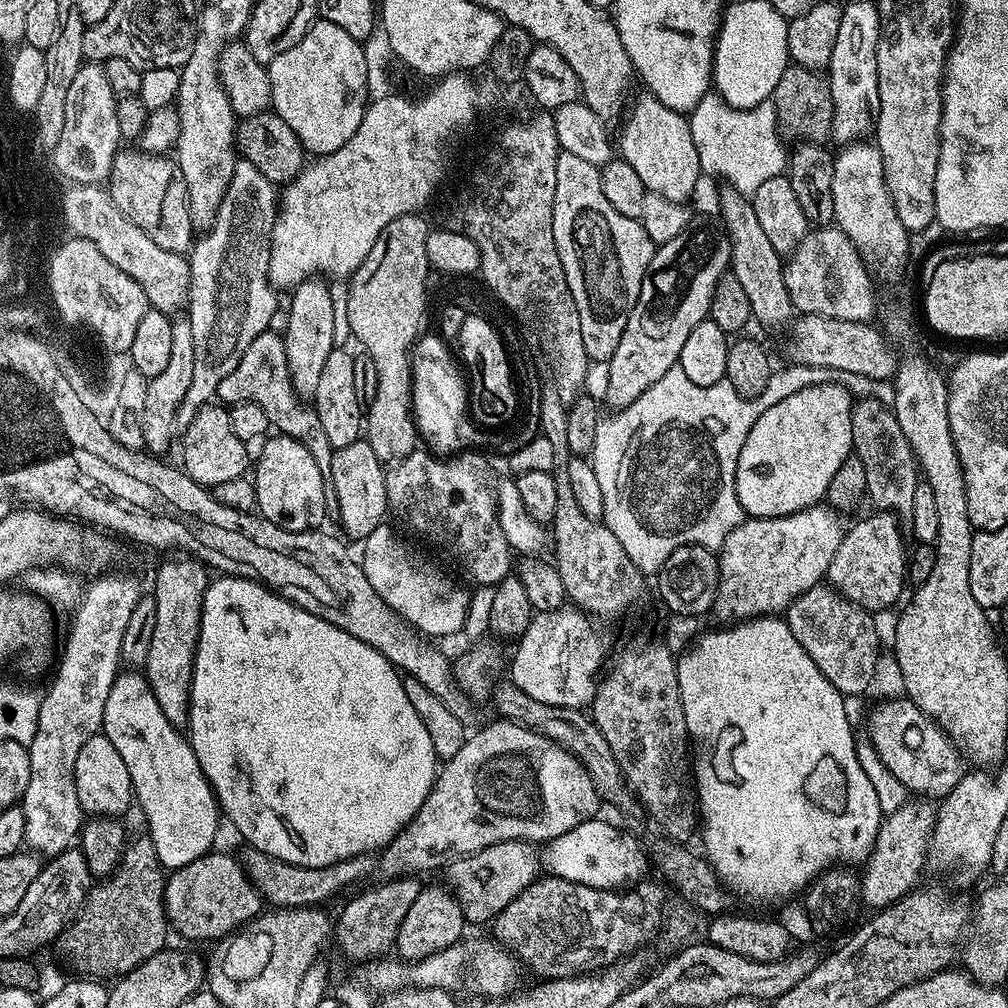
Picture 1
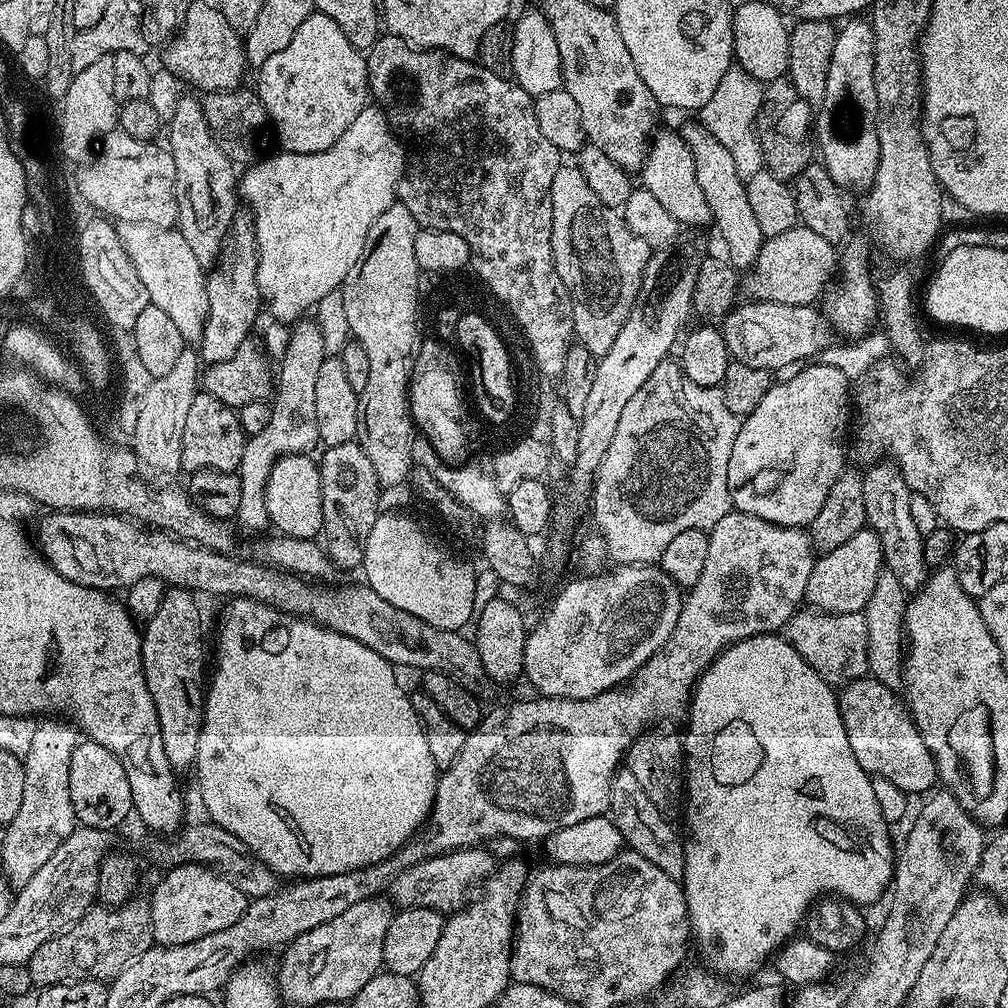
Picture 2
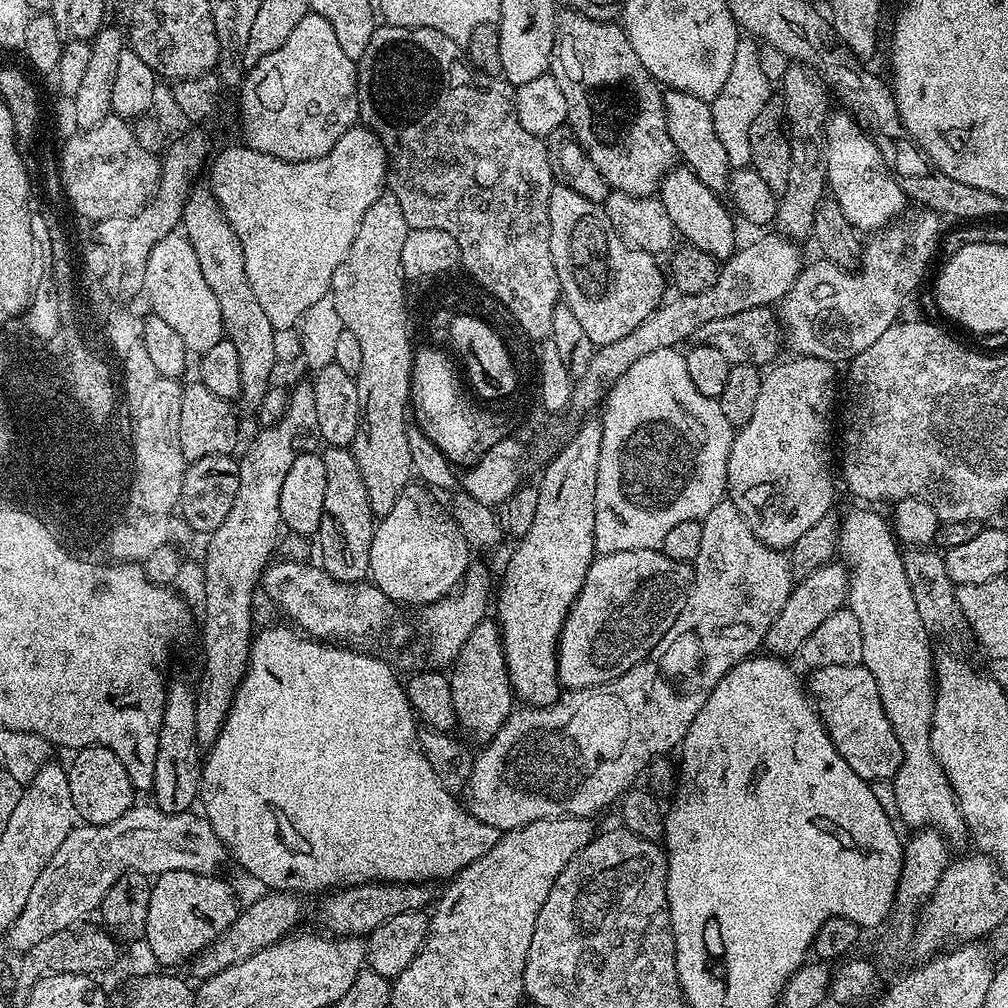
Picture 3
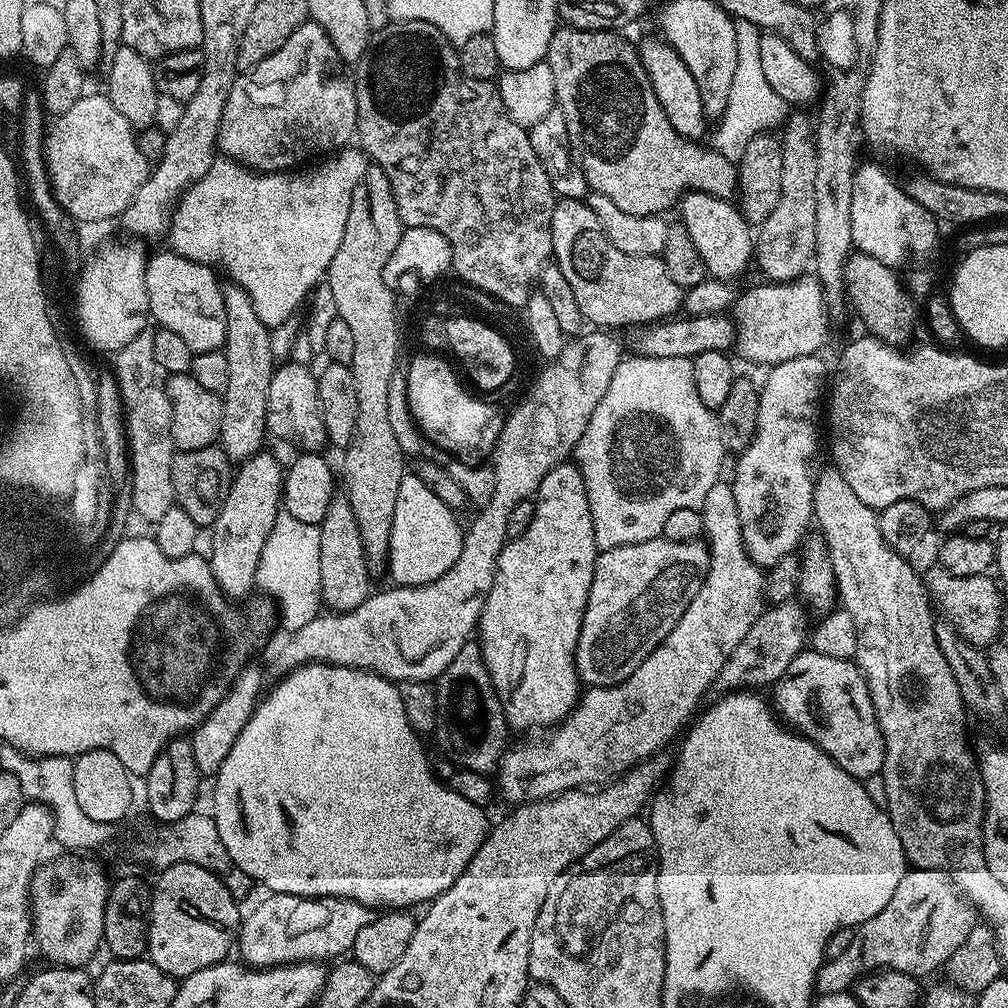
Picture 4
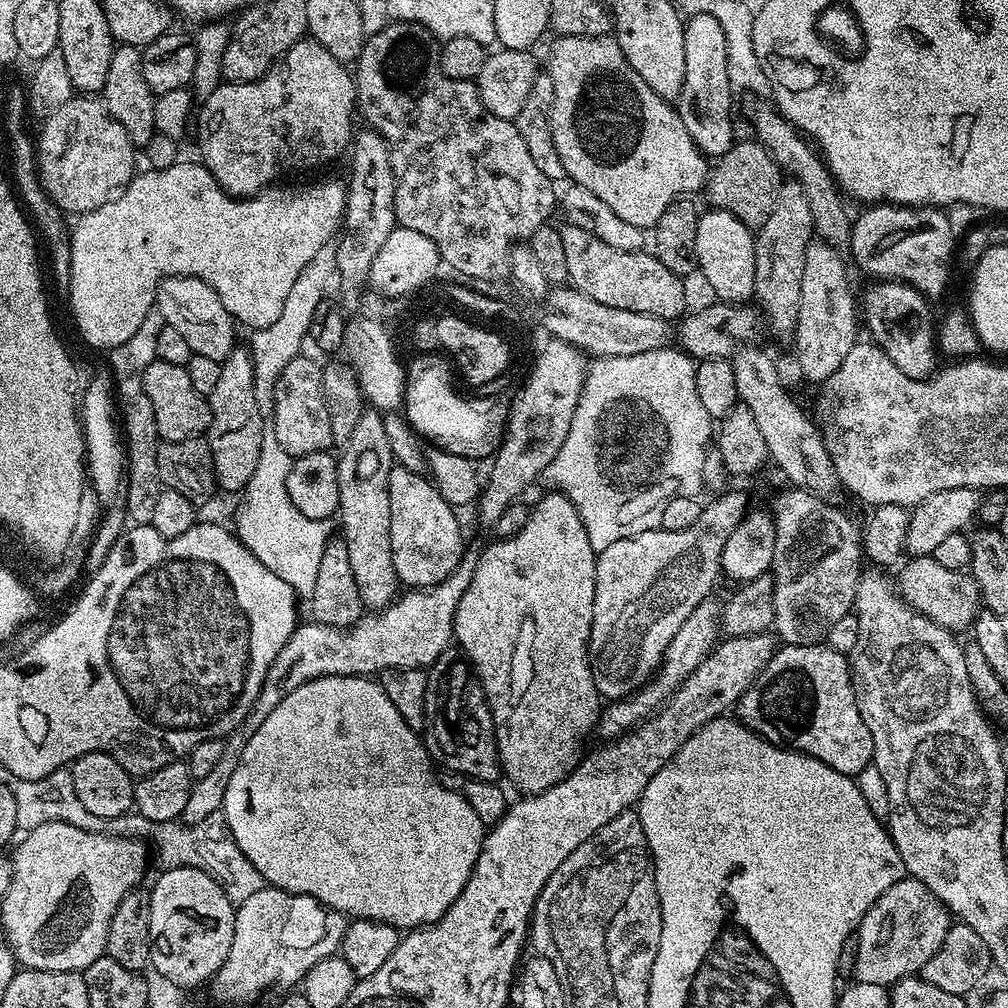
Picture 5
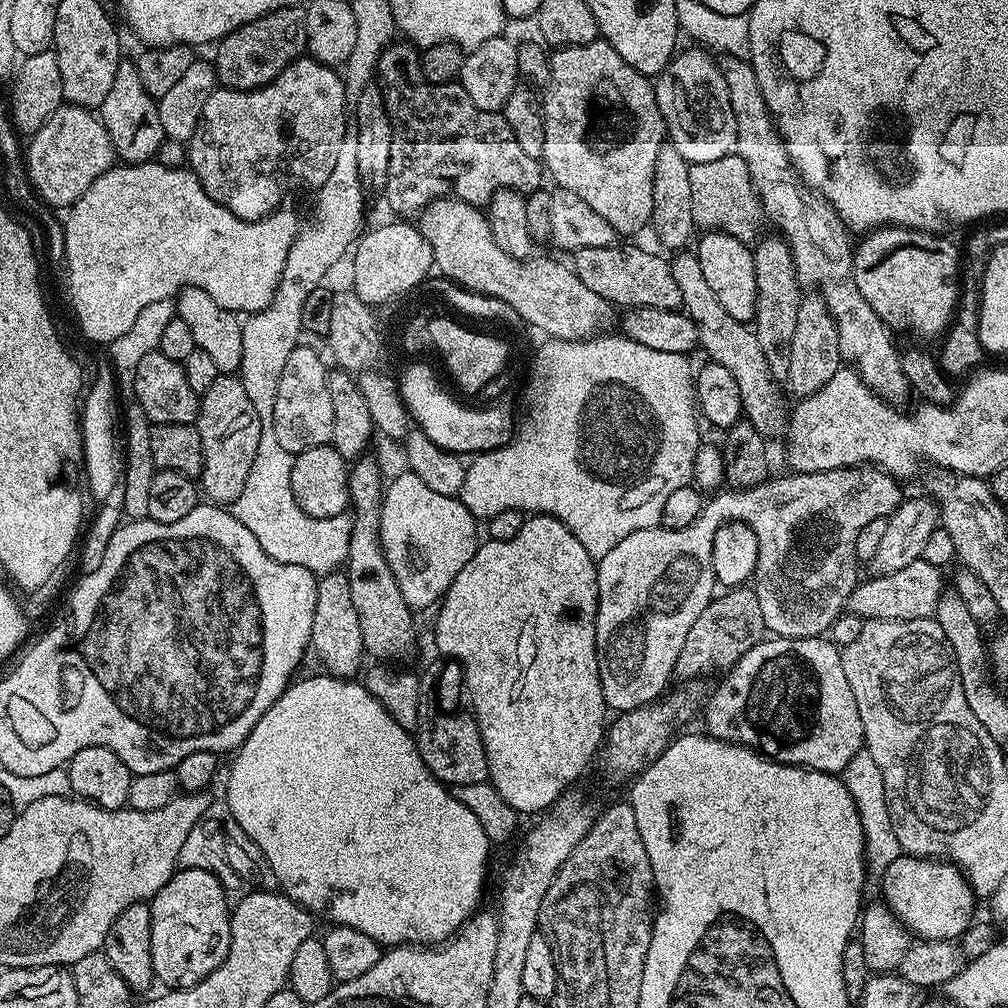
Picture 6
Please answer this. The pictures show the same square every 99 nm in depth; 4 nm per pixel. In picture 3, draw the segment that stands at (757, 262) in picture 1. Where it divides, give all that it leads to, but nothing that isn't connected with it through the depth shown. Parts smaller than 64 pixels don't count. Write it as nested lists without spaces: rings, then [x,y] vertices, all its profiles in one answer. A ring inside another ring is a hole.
[[[668,90],[664,92],[664,113],[670,138],[674,142],[679,159],[702,182],[702,186],[710,186],[717,194],[728,187],[728,178],[732,163],[726,158],[726,149],[718,139],[718,130],[714,130],[714,114],[709,101],[694,98],[689,92]]]

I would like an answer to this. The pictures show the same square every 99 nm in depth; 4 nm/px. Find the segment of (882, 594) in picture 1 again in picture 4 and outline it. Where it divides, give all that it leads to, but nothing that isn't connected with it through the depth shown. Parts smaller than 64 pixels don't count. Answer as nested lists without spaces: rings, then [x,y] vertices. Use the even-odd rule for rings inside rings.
[[[792,598],[785,600],[782,604],[765,607],[754,622],[754,626],[750,626],[746,638],[742,638],[742,642],[738,642],[738,646],[734,646],[730,658],[726,658],[718,677],[719,687],[724,687],[724,690],[752,690],[757,687],[755,684],[765,684],[765,686],[775,684],[776,680],[782,678],[782,674],[786,672],[786,666],[790,666],[790,662],[794,662],[797,654],[805,651],[806,641],[810,636],[810,620],[808,624],[807,614],[809,615],[805,605]]]

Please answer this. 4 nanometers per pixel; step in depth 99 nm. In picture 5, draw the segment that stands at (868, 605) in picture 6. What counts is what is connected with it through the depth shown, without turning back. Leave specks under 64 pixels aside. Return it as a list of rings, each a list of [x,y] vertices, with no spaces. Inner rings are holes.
[[[930,555],[911,557],[899,572],[898,595],[908,607],[953,634],[960,634],[963,628],[964,631],[971,629],[977,612],[981,611],[982,601],[976,580],[967,571],[946,570],[946,566],[934,562]]]

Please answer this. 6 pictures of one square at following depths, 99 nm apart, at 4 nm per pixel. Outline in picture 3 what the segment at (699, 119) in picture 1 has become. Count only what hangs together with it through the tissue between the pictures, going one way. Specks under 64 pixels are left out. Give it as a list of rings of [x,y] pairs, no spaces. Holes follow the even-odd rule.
[[[737,39],[730,78],[726,78],[726,86],[722,86],[720,93],[710,101],[714,114],[714,130],[718,130],[718,139],[726,149],[726,158],[730,158],[733,169],[751,165],[750,122],[754,122],[754,118],[758,118],[758,110],[762,110],[762,106],[766,106],[773,99],[774,84],[766,78],[762,70],[761,55],[761,45],[755,39]]]

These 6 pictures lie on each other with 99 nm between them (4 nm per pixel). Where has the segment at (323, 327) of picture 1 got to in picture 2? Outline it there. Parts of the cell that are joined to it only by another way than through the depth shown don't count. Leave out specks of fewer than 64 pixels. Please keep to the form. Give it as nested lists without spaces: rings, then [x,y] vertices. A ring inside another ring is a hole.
[[[301,318],[291,325],[289,334],[289,346],[286,347],[286,354],[283,354],[278,360],[278,371],[275,373],[274,395],[270,400],[272,417],[270,422],[266,422],[266,430],[258,430],[258,434],[247,437],[244,441],[242,450],[242,462],[238,469],[238,475],[242,482],[242,502],[238,502],[238,510],[234,517],[235,523],[241,529],[245,528],[248,532],[260,532],[263,528],[269,527],[268,511],[266,510],[266,486],[274,466],[284,456],[302,456],[311,453],[312,447],[320,444],[320,435],[318,434],[318,413],[316,413],[316,380],[318,370],[322,362],[326,359],[324,352],[324,332],[309,318]]]

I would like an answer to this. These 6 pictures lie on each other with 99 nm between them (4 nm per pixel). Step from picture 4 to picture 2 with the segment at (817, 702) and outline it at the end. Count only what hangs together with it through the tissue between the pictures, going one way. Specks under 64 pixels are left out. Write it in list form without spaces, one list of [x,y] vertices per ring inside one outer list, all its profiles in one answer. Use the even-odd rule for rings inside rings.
[[[875,678],[843,685],[838,699],[842,722],[846,726],[846,738],[850,738],[850,750],[854,750],[858,766],[862,766],[869,776],[894,782],[898,790],[909,794],[927,793],[933,787],[931,784],[935,785],[938,780],[936,763],[905,701],[901,697],[899,700],[896,695],[893,689]]]

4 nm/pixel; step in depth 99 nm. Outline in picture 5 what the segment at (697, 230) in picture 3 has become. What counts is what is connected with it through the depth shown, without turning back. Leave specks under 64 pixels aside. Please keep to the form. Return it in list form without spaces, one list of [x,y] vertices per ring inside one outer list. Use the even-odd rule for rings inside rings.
[[[721,208],[700,212],[698,235],[694,238],[696,263],[699,275],[704,275],[706,283],[712,287],[717,301],[725,304],[743,305],[751,301],[756,294],[754,282],[754,250],[756,238],[753,229],[748,228],[734,214]]]

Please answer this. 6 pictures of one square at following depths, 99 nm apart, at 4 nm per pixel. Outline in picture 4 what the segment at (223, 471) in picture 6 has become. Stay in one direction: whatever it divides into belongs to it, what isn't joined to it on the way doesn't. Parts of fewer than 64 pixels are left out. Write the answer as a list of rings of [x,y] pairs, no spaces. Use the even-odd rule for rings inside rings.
[[[231,282],[223,285],[226,306],[226,338],[222,349],[226,358],[228,373],[222,393],[222,426],[219,447],[233,462],[249,460],[255,452],[265,447],[266,398],[270,394],[270,378],[274,371],[274,357],[270,350],[272,333],[258,318],[250,294]],[[273,363],[273,364],[272,364]]]

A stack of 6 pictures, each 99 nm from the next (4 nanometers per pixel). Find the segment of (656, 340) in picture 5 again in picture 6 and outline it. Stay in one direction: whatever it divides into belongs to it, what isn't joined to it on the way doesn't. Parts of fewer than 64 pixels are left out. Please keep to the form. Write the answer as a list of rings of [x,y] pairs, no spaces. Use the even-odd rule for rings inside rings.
[[[441,198],[424,207],[418,216],[420,233],[432,251],[432,263],[441,277],[456,285],[502,302],[515,304],[523,317],[547,328],[556,340],[586,340],[604,328],[613,309],[578,278],[571,267],[556,260],[519,260],[494,242],[487,215],[464,200]]]

